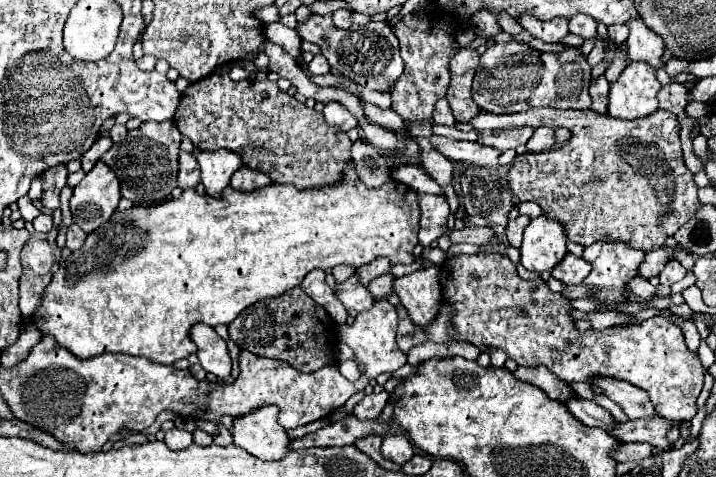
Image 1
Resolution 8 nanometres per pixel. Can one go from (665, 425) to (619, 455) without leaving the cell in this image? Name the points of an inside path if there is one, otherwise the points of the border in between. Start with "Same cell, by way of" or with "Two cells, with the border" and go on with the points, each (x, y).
Two cells, with the border (620, 441), (630, 443), (646, 442), (648, 443), (648, 445), (651, 445), (654, 448)

